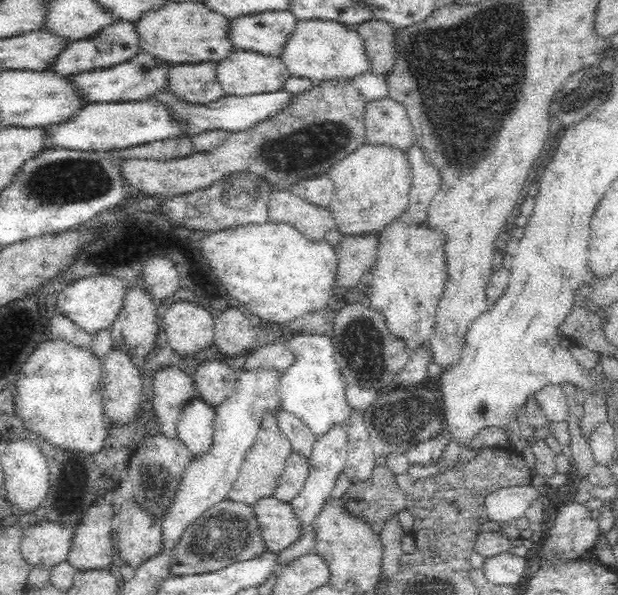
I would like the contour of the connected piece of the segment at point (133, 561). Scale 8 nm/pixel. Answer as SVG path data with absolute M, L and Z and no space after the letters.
M127 499L120 507L115 528L118 531L120 560L126 566L132 567L134 571L150 558L161 554L164 549L161 524L155 524L155 520L136 505L133 499Z

